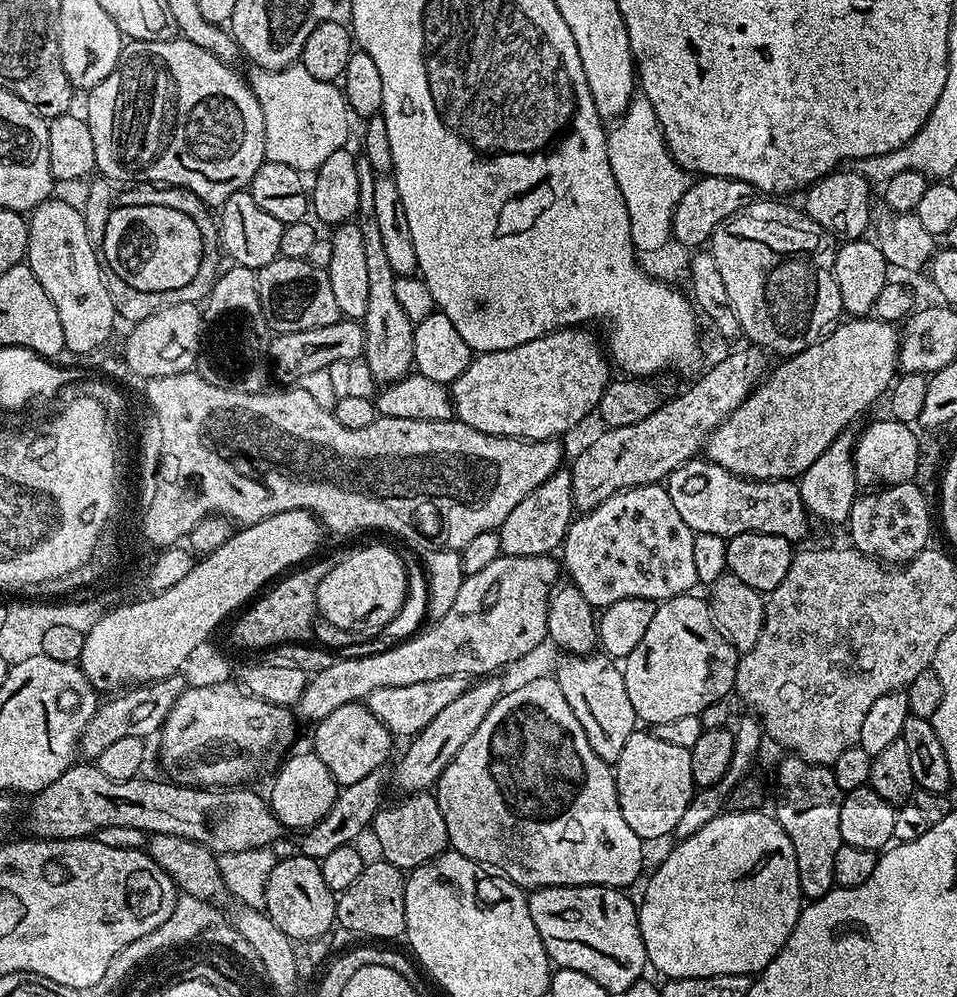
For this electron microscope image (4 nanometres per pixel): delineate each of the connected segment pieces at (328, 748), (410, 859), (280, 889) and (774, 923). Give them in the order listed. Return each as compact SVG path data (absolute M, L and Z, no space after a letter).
M367 703L338 706L338 710L326 714L326 718L319 720L315 728L316 733L313 734L310 744L311 751L315 752L318 758L322 758L322 762L326 762L337 785L362 782L366 774L389 763L388 755L391 754L394 743L392 731L374 716Z
M431 791L427 792L418 792L415 794L407 795L404 800L400 801L398 804L394 805L393 808L388 808L389 806L381 807L380 811L377 812L374 819L372 819L372 823L370 825L371 835L376 835L376 844L380 847L379 855L386 862L390 862L394 866L398 866L402 870L411 870L417 868L418 866L422 866L426 862L430 862L436 856L441 856L444 851L449 847L448 835L446 834L446 821L442 818L442 810L438 806L438 802L436 801L435 795Z
M297 854L277 860L274 870L270 870L263 911L293 942L318 938L328 936L336 924L336 898L337 893L332 892L330 886L326 886L326 878L322 878L320 861Z
M725 810L718 818L710 818L698 834L690 834L690 838L673 843L672 853L656 868L656 873L648 880L644 888L644 901L638 904L640 913L640 929L642 930L642 942L646 946L648 963L654 969L661 972L661 977L669 980L681 980L682 978L710 978L718 974L742 974L755 977L774 957L782 946L786 946L786 938L794 930L794 926L800 917L802 907L802 893L798 882L798 858L794 858L794 846L790 838L786 838L786 830L776 821L775 815L767 811L738 812Z

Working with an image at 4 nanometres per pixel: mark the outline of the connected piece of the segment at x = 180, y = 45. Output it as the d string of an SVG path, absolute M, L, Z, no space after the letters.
M183 38L172 39L134 40L125 43L121 47L120 57L114 66L114 70L110 70L110 74L106 74L106 78L102 78L102 82L95 84L87 93L88 113L86 113L86 119L88 121L88 129L90 130L90 138L92 139L94 158L96 159L95 171L101 177L107 178L112 182L115 182L115 180L128 180L124 182L150 180L161 184L182 186L186 190L198 194L198 198L202 198L205 204L219 206L226 202L226 198L230 198L230 194L245 191L251 185L254 174L266 162L264 159L264 119L262 118L262 106L251 88L248 87L247 79L241 73L239 76L238 73L234 72L230 68L232 66L229 63L226 63L219 56L208 52L205 48L198 46L194 42Z

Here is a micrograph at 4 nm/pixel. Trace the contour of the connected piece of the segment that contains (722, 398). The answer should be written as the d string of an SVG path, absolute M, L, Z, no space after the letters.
M747 347L726 355L704 373L690 389L670 401L668 399L663 401L656 408L654 414L642 418L641 422L603 429L602 434L598 435L570 465L573 507L582 514L589 512L590 509L596 509L613 494L623 492L627 488L637 488L638 485L665 481L678 466L695 459L703 451L708 437L712 435L714 429L742 404L753 389L763 381L767 373L768 365L766 366L765 353L759 347Z

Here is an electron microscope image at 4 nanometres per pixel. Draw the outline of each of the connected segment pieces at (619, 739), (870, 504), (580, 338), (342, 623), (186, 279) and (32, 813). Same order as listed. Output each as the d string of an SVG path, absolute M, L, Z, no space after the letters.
M564 654L559 658L560 665L554 671L554 678L562 689L570 710L574 710L574 718L578 718L582 725L586 742L590 742L590 750L594 750L594 754L598 754L598 758L606 763L615 765L626 746L626 738L630 738L630 734L638 728L634 706L630 706L630 698L626 694L621 665L611 656L603 654Z
M915 482L889 484L879 490L857 495L846 521L851 547L864 556L888 566L903 566L913 560L923 548L929 547L934 528L934 512L928 509L925 489Z
M584 326L575 328L559 328L556 332L546 334L542 338L534 338L527 340L522 346L514 346L510 350L498 350L497 352L482 352L473 355L470 366L466 366L466 370L462 370L462 374L458 374L456 381L450 385L452 393L452 410L455 419L461 420L466 426L470 426L474 430L478 430L482 434L490 434L491 436L509 436L510 438L518 438L519 440L555 440L563 437L563 432L571 430L575 424L580 424L588 415L595 413L600 407L600 399L602 394L608 388L610 383L610 375L608 376L608 368L610 369L610 360L606 355L605 349L596 341L596 336Z
M372 544L369 548L360 548L357 552L349 554L345 560L340 560L336 565L328 568L326 578L318 582L318 594L316 595L316 611L326 622L334 622L341 630L362 631L368 630L372 634L382 630L404 601L404 595L408 589L408 570L405 561L400 561L400 556L392 548L384 544Z
M120 204L108 213L102 260L107 271L112 272L121 284L134 286L134 290L143 292L179 292L190 282L190 278L201 275L202 269L202 234L198 226L194 226L194 218L182 214L182 210L174 210L170 206L126 206Z
M77 762L66 770L66 774L62 774L62 778L54 778L50 786L46 786L31 797L32 809L28 812L28 828L32 832L29 833L42 840L78 840L91 837L106 826L134 826L152 836L170 834L193 840L206 846L214 854L266 848L282 834L282 826L272 812L269 801L265 797L263 800L256 792L247 792L247 787L236 786L231 790L213 790L193 788L187 784L169 782L164 778L144 779L106 778L106 774L102 774L102 770L98 770L95 763Z

